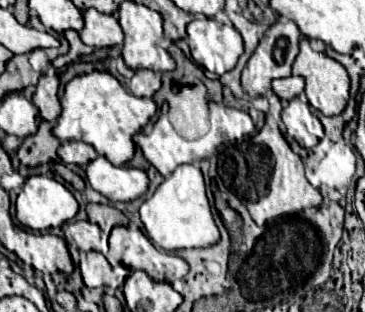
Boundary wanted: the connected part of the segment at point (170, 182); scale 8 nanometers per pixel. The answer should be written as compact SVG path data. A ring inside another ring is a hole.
M198 164L178 166L172 176L168 176L140 206L140 218L146 230L146 236L164 250L180 248L204 248L218 242L220 232L212 220L210 204L206 198L206 188Z

